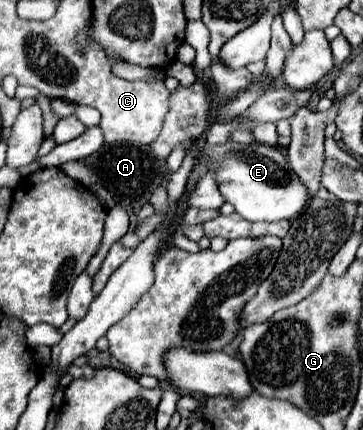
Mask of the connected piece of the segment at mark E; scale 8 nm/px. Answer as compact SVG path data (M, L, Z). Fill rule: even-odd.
M240 143L226 145L200 145L200 155L206 155L214 165L216 181L226 201L230 201L238 215L246 221L282 221L296 219L308 205L308 189L300 183L300 177L288 165L280 147L268 147L254 143L252 147Z

